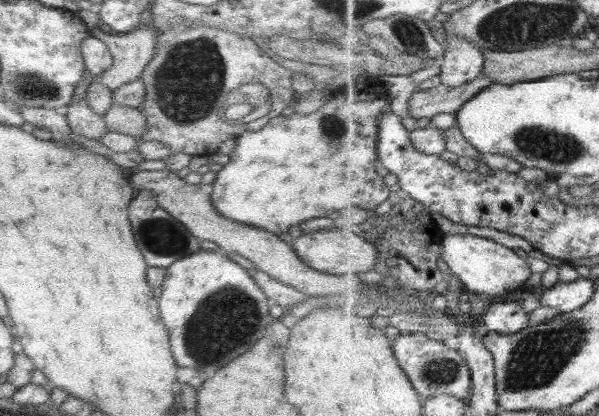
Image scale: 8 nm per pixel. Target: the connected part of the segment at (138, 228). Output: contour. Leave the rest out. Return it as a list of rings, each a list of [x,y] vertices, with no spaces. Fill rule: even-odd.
[[[140,191],[136,197],[129,201],[127,207],[129,227],[134,236],[134,241],[150,267],[166,268],[171,263],[182,257],[200,250],[199,240],[192,237],[186,228],[173,217],[170,217],[163,209],[160,209],[153,200],[149,191]]]

